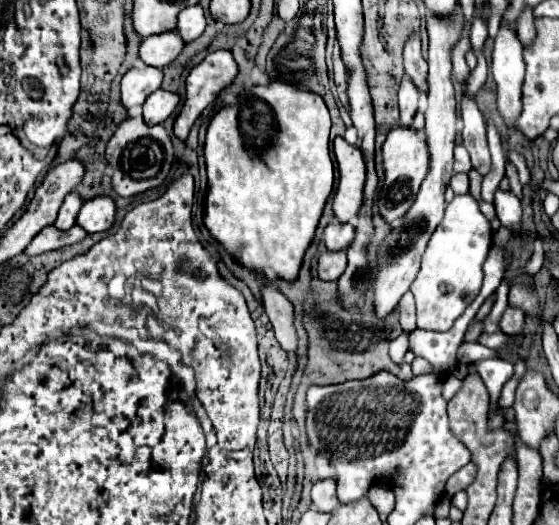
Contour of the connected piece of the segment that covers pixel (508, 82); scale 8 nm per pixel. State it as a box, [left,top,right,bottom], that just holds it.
[492,26,526,130]

